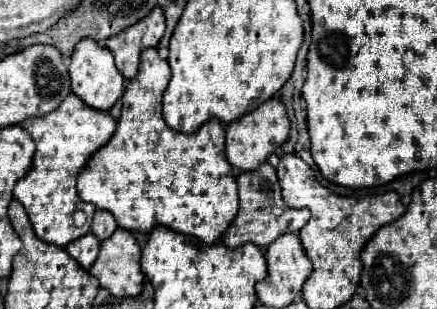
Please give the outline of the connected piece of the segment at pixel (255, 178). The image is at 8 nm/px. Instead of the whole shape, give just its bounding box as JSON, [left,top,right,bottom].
[222,162,310,248]

